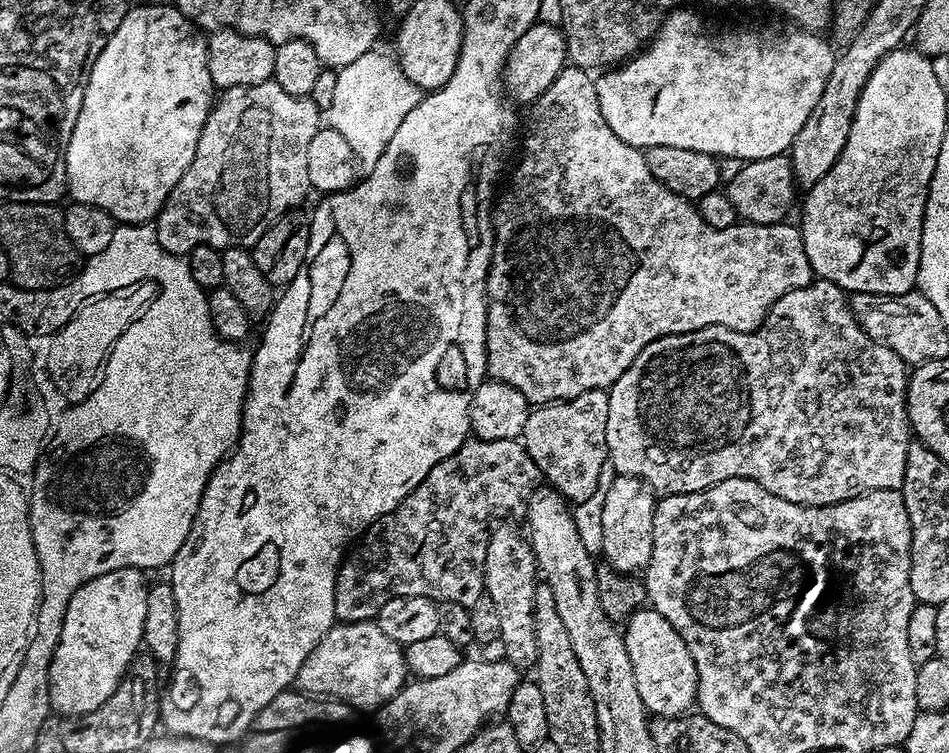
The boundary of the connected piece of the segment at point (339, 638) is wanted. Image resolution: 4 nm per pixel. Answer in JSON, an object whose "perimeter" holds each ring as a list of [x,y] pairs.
{"perimeter":[[[372,620],[357,624],[333,624],[314,650],[302,662],[294,681],[295,691],[305,696],[340,700],[353,710],[379,710],[394,694],[398,694],[410,673],[404,665],[404,648],[395,644]]]}

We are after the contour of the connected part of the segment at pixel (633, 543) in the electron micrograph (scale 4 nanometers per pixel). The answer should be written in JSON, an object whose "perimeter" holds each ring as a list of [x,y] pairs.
{"perimeter":[[[617,475],[612,485],[602,492],[602,542],[599,551],[604,551],[603,559],[615,572],[636,574],[648,567],[652,553],[652,531],[654,530],[654,510],[656,500],[653,493],[633,476]]]}

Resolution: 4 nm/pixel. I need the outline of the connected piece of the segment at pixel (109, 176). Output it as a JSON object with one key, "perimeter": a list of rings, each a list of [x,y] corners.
{"perimeter":[[[144,4],[141,8],[129,7],[128,13],[122,18],[118,30],[106,42],[102,54],[94,62],[88,75],[86,94],[82,98],[82,110],[78,110],[78,122],[74,122],[74,130],[70,134],[70,142],[66,146],[66,178],[68,179],[67,195],[75,203],[89,204],[95,208],[106,210],[112,219],[120,224],[147,224],[155,221],[160,215],[166,198],[178,186],[178,178],[186,174],[186,166],[194,158],[194,150],[198,150],[198,138],[202,134],[202,126],[214,103],[214,89],[210,70],[206,66],[208,42],[205,33],[181,14],[175,6],[168,4]]]}

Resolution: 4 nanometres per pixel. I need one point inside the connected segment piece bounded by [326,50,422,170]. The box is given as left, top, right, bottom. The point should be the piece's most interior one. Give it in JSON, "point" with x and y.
{"point":[372,95]}

